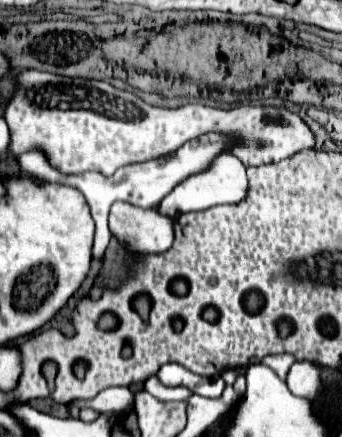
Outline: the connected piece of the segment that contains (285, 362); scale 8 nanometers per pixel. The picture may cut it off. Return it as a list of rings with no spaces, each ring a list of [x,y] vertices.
[[[276,354],[276,356],[266,356],[262,362],[266,366],[270,366],[284,380],[286,374],[288,374],[288,368],[294,364],[294,356],[290,356],[290,354]]]

